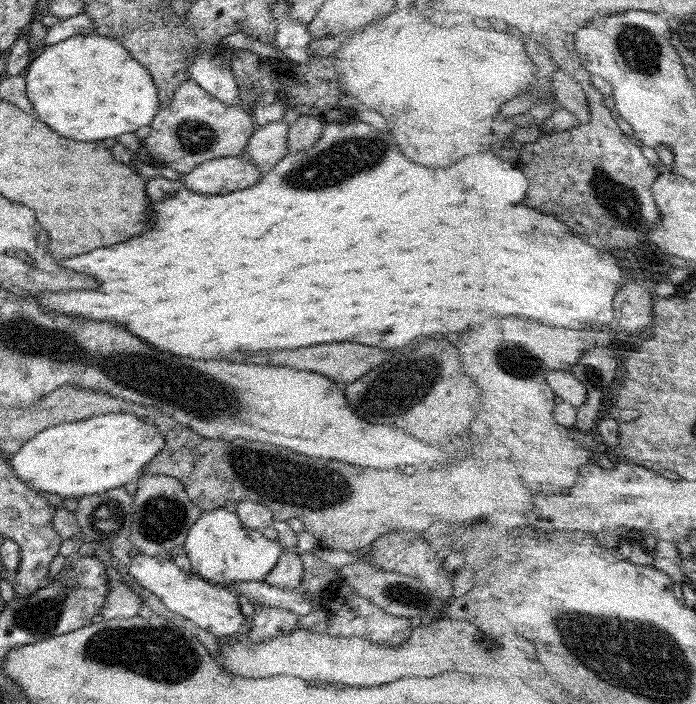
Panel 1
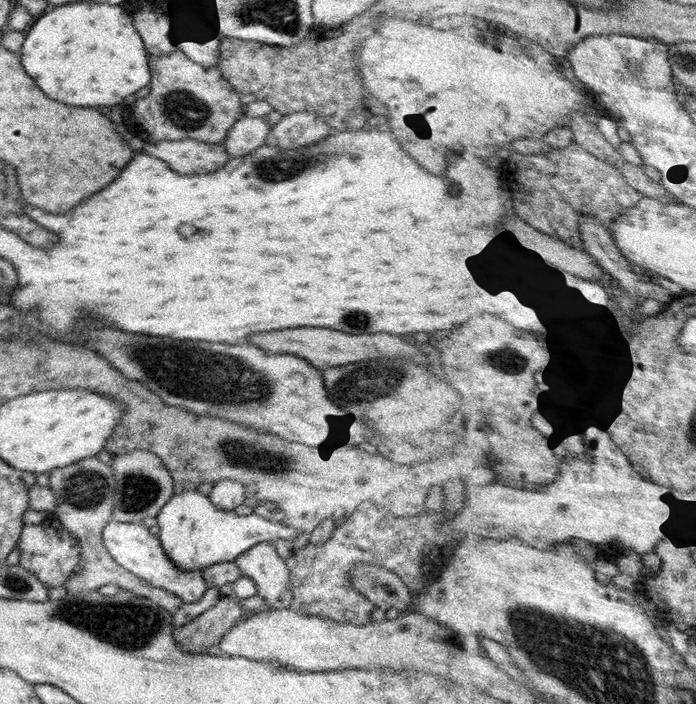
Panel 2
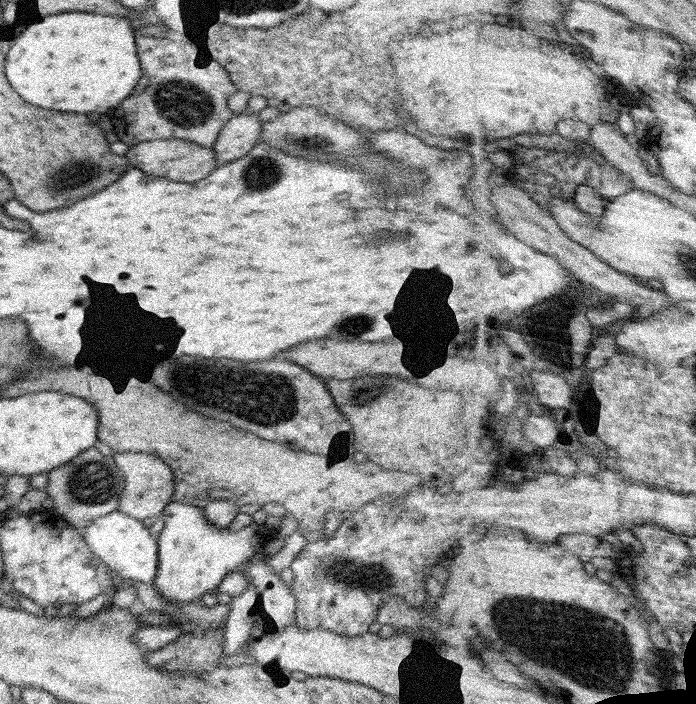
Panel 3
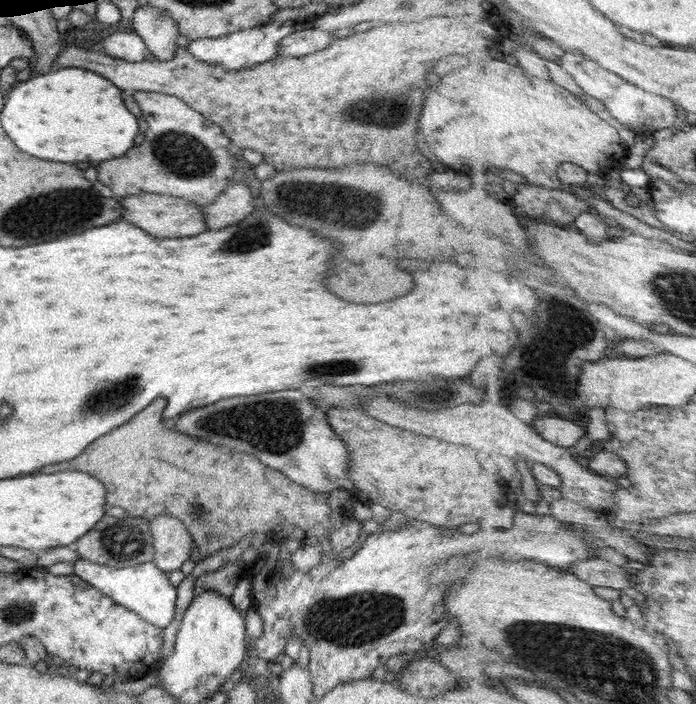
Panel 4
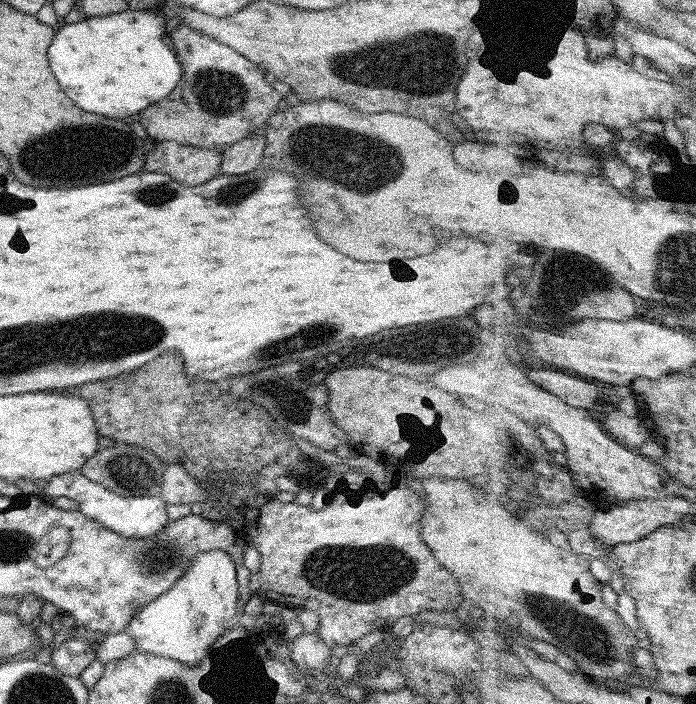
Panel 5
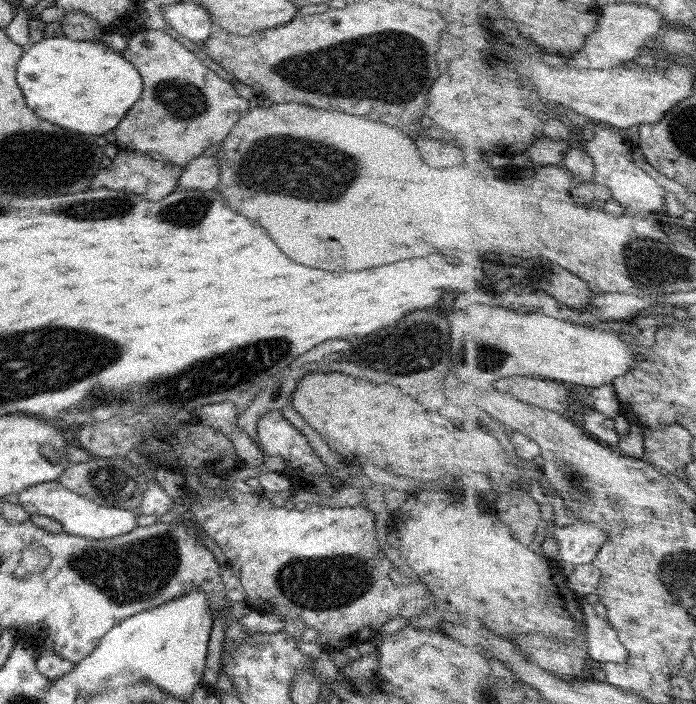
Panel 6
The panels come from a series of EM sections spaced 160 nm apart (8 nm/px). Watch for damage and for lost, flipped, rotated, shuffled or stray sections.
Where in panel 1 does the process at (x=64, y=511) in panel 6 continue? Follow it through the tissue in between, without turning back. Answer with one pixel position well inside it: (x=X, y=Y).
(x=217, y=609)

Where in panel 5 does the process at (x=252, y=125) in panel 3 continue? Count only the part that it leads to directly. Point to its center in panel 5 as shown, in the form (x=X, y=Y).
(x=245, y=156)

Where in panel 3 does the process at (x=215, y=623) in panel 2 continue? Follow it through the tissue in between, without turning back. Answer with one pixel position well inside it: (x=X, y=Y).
(x=199, y=653)

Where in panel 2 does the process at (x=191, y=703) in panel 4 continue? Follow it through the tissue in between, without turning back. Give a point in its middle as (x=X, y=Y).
(x=196, y=535)

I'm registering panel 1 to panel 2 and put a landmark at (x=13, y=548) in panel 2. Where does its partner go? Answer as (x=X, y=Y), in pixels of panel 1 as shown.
(x=45, y=587)

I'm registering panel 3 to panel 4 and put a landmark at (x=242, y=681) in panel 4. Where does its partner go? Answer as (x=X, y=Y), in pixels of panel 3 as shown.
(x=218, y=620)

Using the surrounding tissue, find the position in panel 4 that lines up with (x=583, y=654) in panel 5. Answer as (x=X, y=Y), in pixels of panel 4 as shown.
(x=593, y=678)

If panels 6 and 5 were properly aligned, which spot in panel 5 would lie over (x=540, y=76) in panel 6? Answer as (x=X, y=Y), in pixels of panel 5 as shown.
(x=574, y=74)

